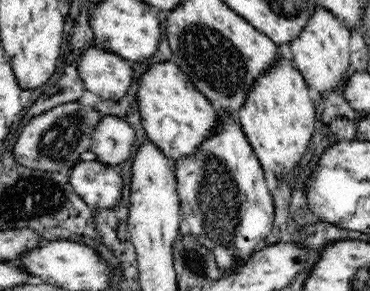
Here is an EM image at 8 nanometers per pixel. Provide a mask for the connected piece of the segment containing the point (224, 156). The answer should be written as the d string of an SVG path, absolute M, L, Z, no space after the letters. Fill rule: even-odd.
M230 118L220 119L219 122L217 131L191 157L180 159L176 163L175 177L182 219L186 219L191 234L198 239L200 245L214 253L216 267L225 274L230 274L240 272L240 268L256 252L258 244L266 240L273 230L275 214L273 198L268 193L264 180L264 169L244 136L242 127L234 124Z

